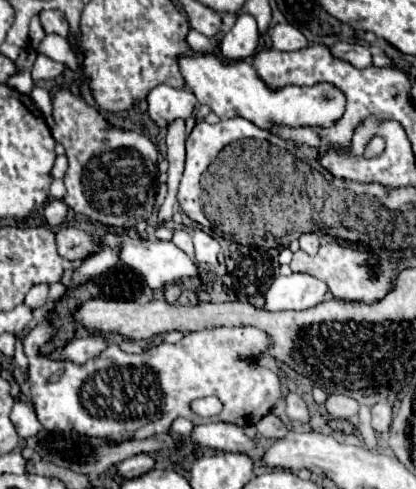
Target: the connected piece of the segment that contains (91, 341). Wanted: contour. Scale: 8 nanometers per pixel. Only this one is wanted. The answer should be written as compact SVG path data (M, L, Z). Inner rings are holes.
M101 333L87 335L87 337L77 337L61 351L61 359L71 359L73 363L81 365L87 359L93 359L93 357L101 355L107 347L109 347L109 339L105 339Z

